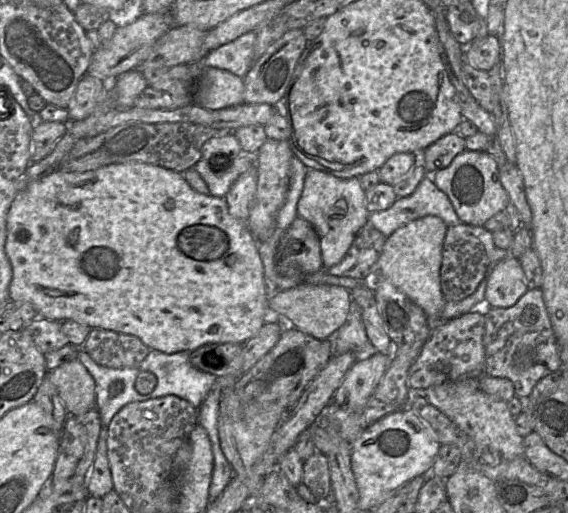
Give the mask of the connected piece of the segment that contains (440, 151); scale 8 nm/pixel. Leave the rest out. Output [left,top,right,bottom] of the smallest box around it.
[417,133,466,173]

